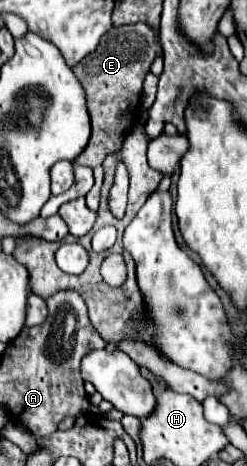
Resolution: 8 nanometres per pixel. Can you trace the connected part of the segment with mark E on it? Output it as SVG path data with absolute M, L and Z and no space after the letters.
M139 22L129 26L111 28L99 42L97 50L93 50L79 66L73 66L73 72L87 94L87 110L91 116L91 136L87 148L75 158L75 164L95 168L99 166L107 154L117 152L133 130L141 108L141 92L143 80L149 72L151 62L159 52L159 42L155 40L155 32Z

